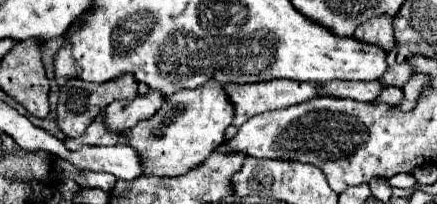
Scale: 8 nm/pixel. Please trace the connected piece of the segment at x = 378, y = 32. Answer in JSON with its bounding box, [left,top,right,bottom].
[354,17,394,51]

